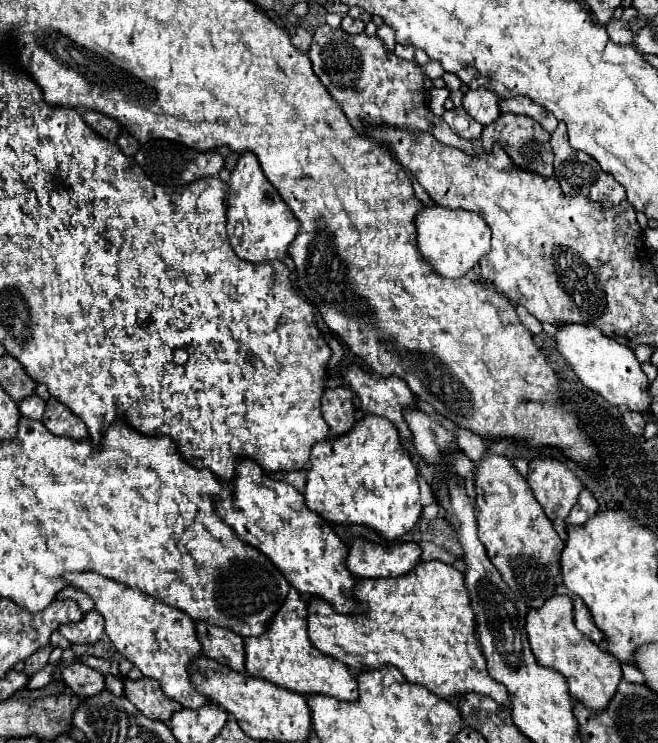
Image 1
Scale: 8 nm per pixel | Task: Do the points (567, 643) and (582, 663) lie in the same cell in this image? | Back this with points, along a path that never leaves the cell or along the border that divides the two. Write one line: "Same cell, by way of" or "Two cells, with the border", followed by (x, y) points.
Same cell, by way of (579, 652)

